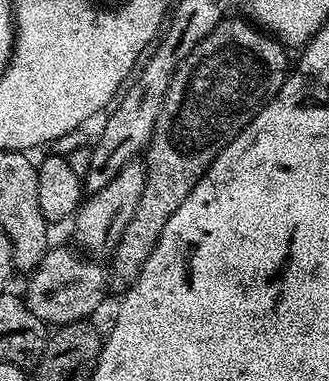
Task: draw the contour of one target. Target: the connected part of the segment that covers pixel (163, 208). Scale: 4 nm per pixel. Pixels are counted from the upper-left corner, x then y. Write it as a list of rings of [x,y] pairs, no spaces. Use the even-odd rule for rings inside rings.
[[[248,18],[222,19],[179,65],[171,77],[171,89],[163,101],[153,138],[147,148],[147,181],[139,205],[117,246],[111,252],[111,283],[127,289],[139,277],[151,249],[163,233],[163,225],[171,221],[171,213],[187,201],[187,193],[203,177],[203,173],[223,153],[223,149],[257,112],[276,95],[291,70],[286,44],[257,26]]]

